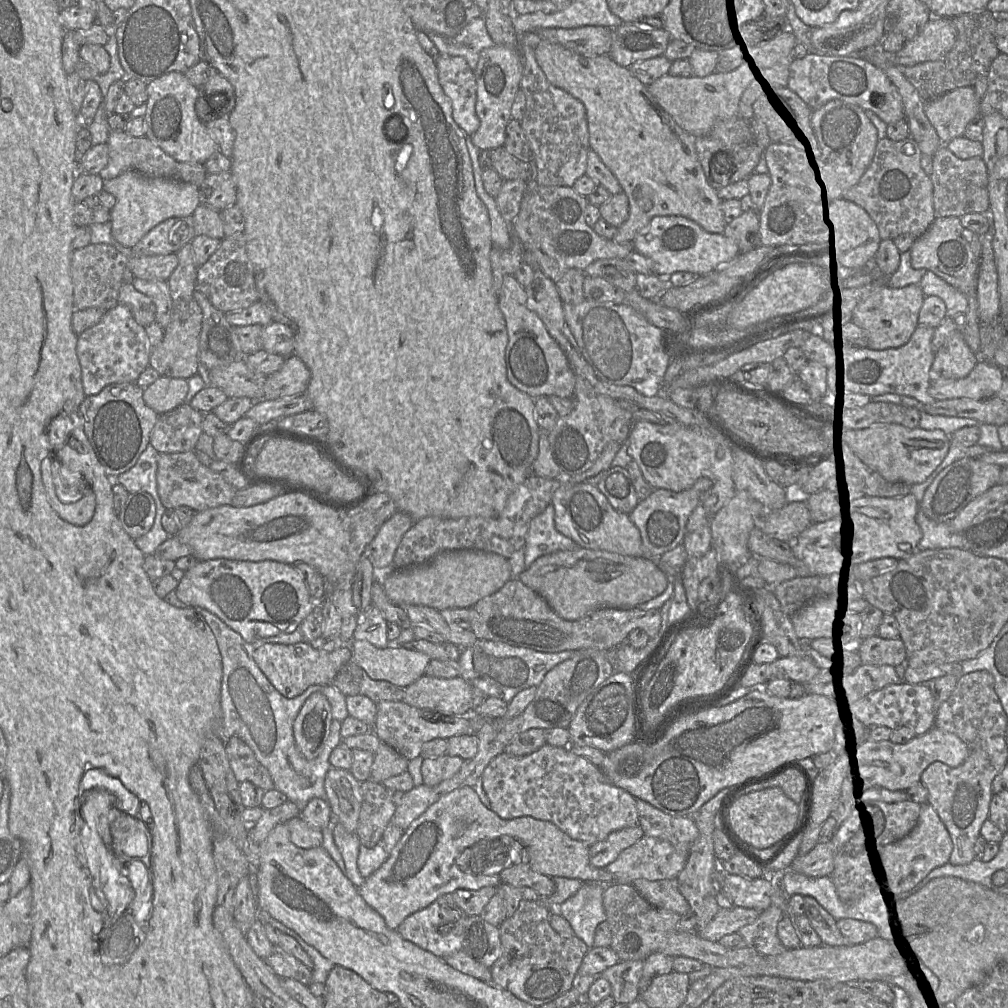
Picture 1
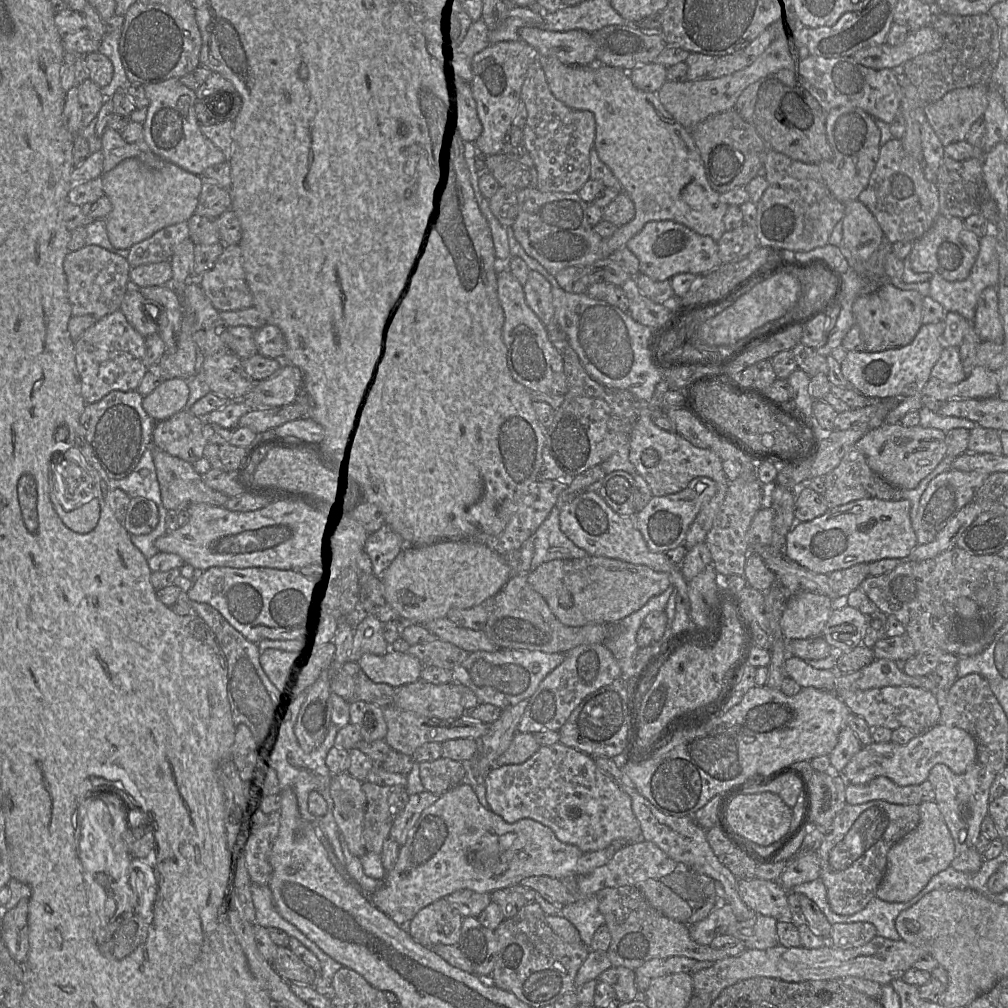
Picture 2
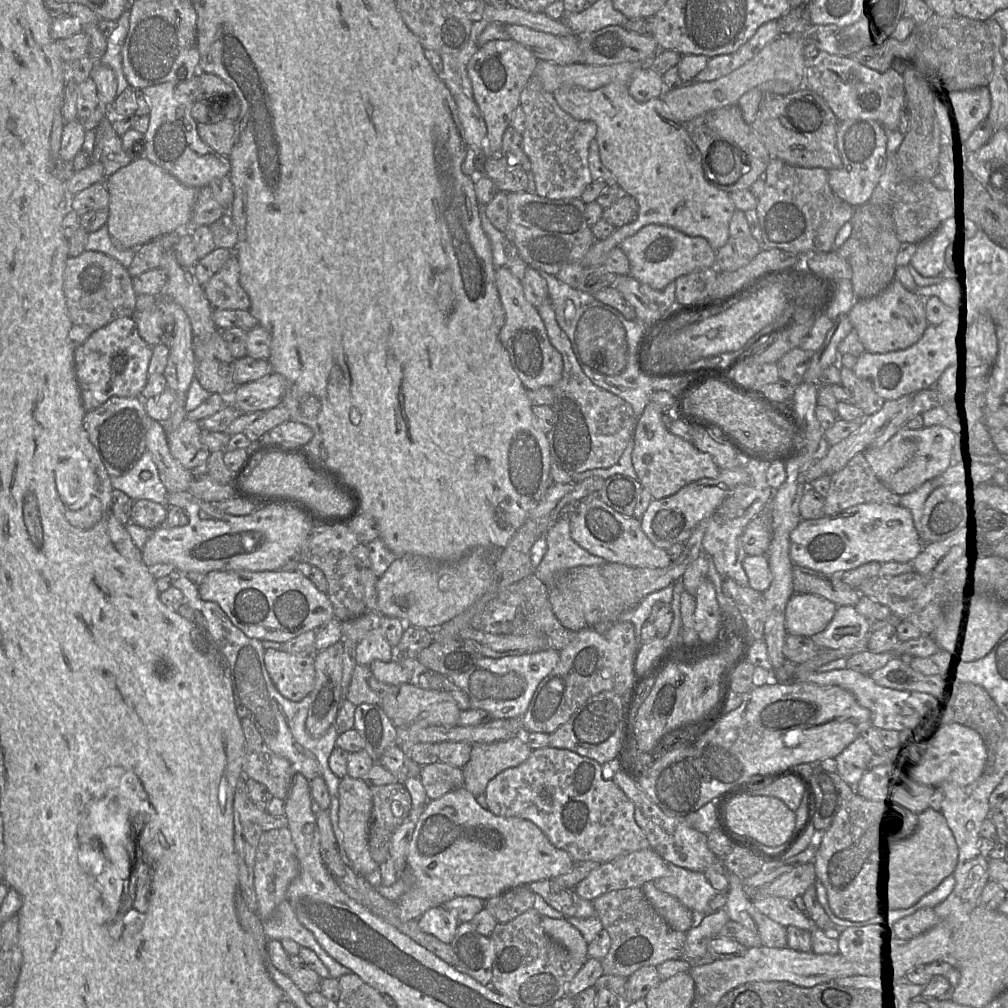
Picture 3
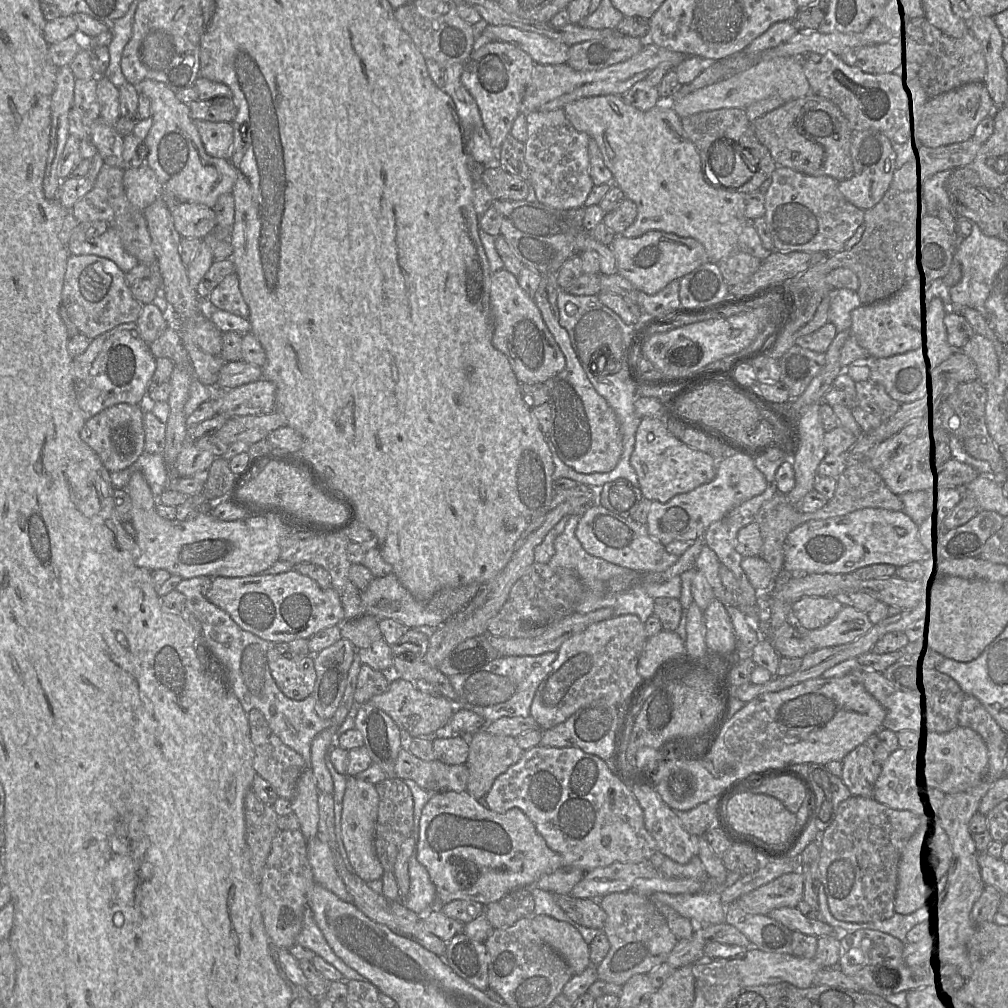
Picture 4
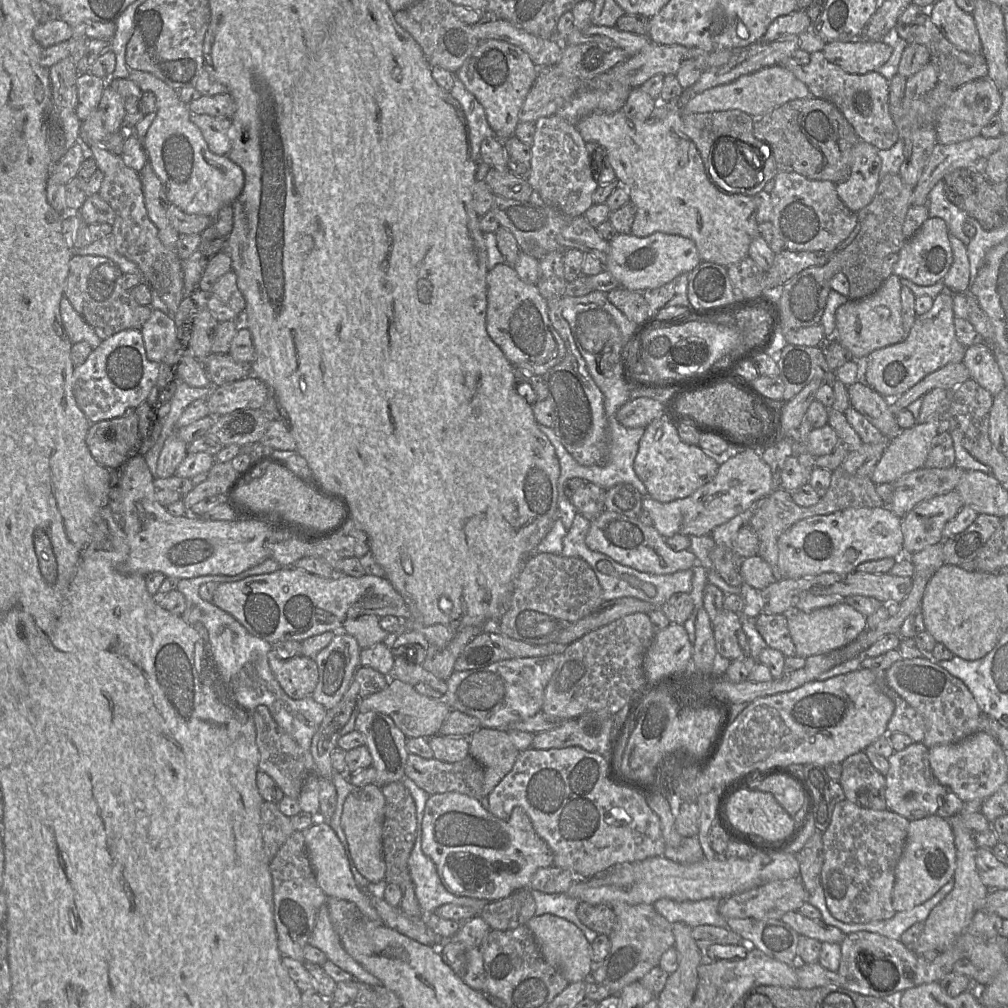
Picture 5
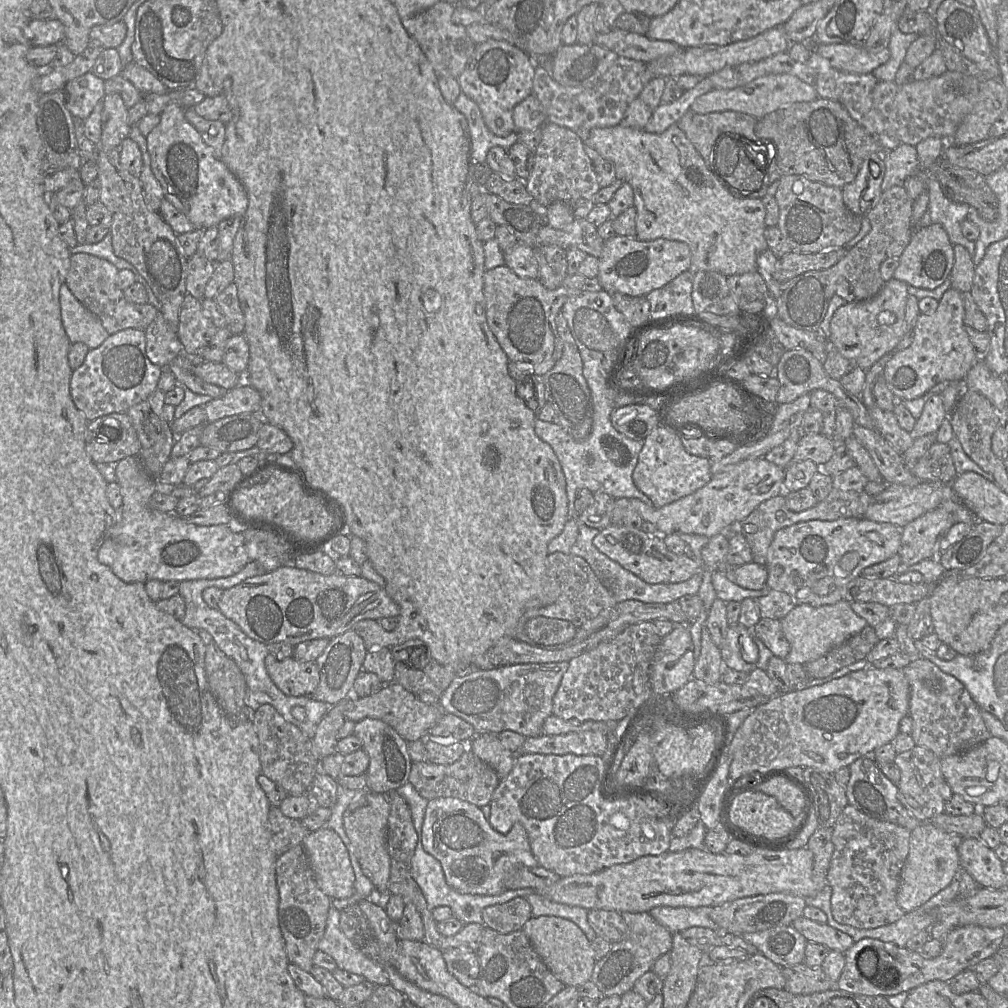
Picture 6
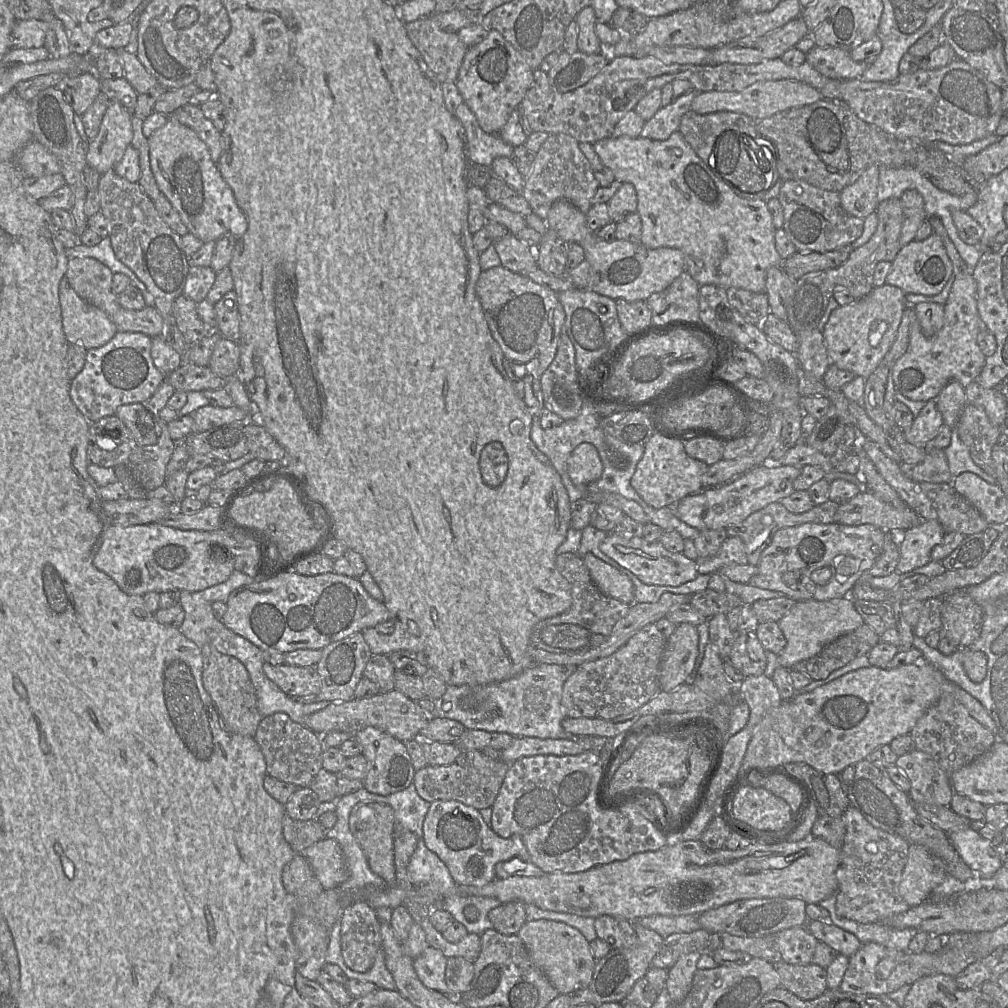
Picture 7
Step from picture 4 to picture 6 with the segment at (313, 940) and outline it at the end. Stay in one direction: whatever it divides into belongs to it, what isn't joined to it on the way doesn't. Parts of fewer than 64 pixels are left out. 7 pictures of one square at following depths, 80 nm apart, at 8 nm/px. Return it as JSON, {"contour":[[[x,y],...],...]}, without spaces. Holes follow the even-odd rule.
{"contour":[[[332,904],[329,909],[325,933],[318,944],[318,950],[331,956],[338,968],[365,978],[374,985],[390,984],[381,962],[365,955],[361,948],[350,941],[340,926],[340,911]]]}

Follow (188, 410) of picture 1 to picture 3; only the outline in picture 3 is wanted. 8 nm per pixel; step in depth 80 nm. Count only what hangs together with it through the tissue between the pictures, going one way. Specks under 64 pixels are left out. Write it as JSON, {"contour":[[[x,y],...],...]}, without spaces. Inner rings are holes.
{"contour":[[[186,417],[177,429],[167,434],[172,456],[187,469],[207,463],[211,453],[201,442],[202,429],[200,422]]]}

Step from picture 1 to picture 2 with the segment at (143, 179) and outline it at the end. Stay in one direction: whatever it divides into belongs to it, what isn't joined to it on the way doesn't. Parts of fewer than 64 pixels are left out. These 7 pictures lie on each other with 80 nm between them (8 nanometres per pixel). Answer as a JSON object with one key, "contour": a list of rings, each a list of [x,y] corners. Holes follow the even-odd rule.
{"contour":[[[138,159],[122,161],[102,180],[104,195],[112,204],[107,234],[117,249],[130,249],[167,226],[188,221],[196,212],[203,184],[203,177],[173,163],[150,167]]]}

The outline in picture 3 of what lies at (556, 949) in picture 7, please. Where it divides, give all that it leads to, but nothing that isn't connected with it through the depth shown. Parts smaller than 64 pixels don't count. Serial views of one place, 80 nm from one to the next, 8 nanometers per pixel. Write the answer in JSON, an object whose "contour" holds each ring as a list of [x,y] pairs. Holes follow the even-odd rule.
{"contour":[[[542,916],[541,926],[548,936],[565,947],[574,957],[582,961],[588,958],[588,943],[580,931],[566,919]]]}

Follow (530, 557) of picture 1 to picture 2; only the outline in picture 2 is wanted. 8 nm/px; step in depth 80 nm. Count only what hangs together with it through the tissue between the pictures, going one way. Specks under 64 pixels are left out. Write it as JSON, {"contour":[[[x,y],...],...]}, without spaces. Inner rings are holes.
{"contour":[[[554,506],[530,537],[534,542],[534,554],[531,560],[531,570],[535,570],[541,564],[555,559],[581,559],[587,552],[576,546],[560,529],[560,510]]]}

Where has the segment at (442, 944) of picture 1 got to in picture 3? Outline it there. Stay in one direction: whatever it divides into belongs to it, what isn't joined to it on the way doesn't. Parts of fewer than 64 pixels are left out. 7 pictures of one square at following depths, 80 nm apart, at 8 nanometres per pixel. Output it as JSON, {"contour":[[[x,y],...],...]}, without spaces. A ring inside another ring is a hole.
{"contour":[[[443,905],[435,906],[425,911],[418,919],[419,928],[440,941],[450,944],[460,923],[457,916]]]}

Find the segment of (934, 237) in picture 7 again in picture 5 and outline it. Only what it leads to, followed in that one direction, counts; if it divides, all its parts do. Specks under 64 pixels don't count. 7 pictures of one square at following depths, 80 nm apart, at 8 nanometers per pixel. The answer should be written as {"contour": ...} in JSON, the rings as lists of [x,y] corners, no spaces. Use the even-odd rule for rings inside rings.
{"contour":[[[928,217],[919,230],[907,239],[893,266],[893,274],[920,286],[931,286],[943,280],[953,263],[953,251],[946,222],[939,217]]]}

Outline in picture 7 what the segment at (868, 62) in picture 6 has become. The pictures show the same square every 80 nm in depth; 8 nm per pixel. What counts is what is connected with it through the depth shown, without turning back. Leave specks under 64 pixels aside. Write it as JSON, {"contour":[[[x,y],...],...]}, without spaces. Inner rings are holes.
{"contour":[[[819,46],[806,54],[806,61],[823,76],[835,80],[860,78],[869,65],[854,61],[850,50]]]}

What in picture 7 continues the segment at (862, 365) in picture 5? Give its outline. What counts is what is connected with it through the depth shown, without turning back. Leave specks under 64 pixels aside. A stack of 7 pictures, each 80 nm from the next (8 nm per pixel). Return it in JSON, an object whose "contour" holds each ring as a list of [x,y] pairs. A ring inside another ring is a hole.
{"contour":[[[931,217],[929,222],[945,245],[953,265],[955,281],[944,304],[943,326],[935,335],[926,337],[923,334],[914,306],[910,306],[909,342],[904,354],[893,365],[892,380],[895,392],[915,401],[935,400],[945,385],[952,381],[967,386],[977,380],[986,360],[977,343],[978,334],[984,326],[977,309],[977,283],[972,270],[961,258],[942,221]]]}

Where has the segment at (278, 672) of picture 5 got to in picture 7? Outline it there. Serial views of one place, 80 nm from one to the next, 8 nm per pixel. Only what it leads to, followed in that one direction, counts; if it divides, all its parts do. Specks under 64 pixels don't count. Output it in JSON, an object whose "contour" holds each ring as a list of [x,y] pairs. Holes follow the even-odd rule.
{"contour":[[[264,662],[262,669],[267,678],[290,697],[315,695],[321,689],[321,678],[316,665],[300,667]]]}

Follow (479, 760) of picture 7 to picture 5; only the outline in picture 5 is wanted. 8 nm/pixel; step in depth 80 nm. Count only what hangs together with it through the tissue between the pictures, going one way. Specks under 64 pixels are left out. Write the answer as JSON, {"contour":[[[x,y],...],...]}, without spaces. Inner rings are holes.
{"contour":[[[409,754],[405,777],[430,795],[459,792],[481,800],[484,767],[472,756],[453,763]]]}

